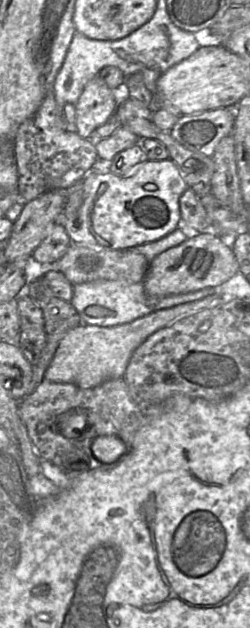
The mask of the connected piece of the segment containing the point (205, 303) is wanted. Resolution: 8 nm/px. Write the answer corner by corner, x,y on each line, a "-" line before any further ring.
213,294
200,300
152,312
126,324
113,327
79,325
70,330
59,343
45,371
44,379
55,383
70,383
82,389
88,389
111,379
122,378
133,352
153,333
178,319
214,308
227,301
231,300

